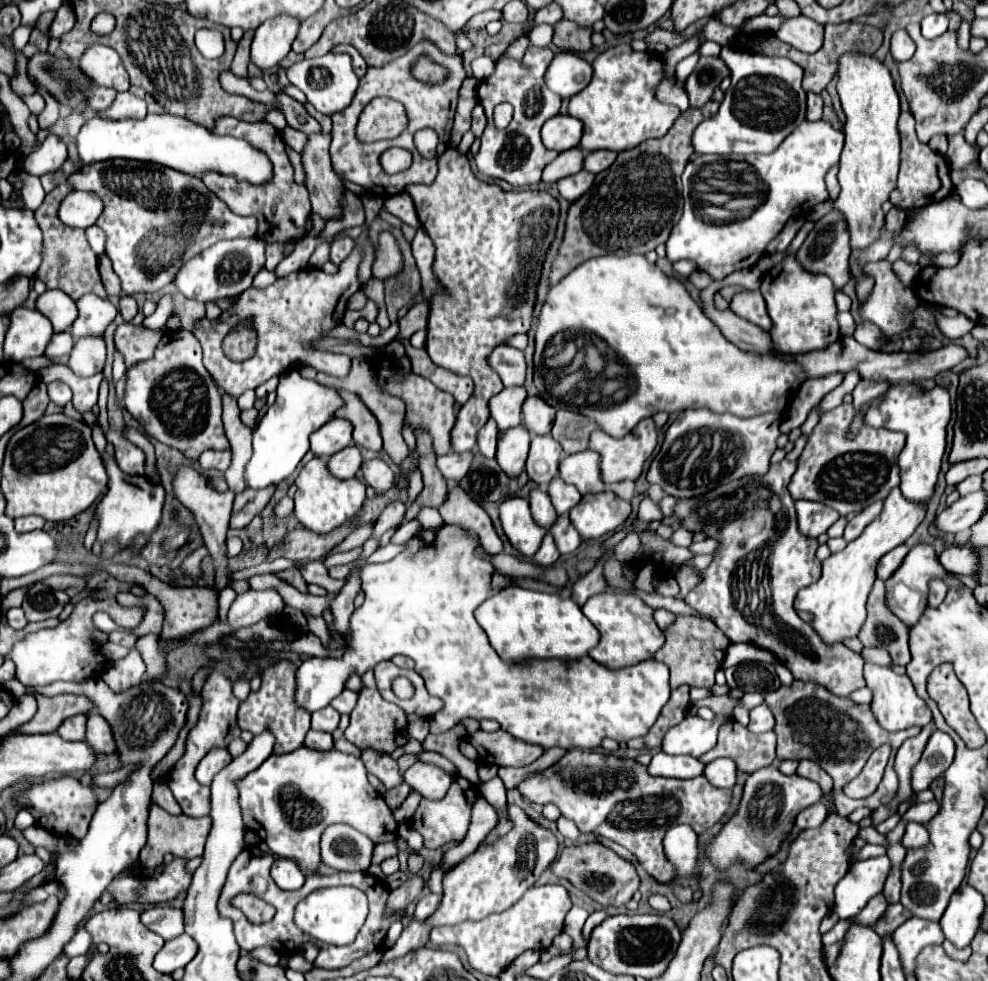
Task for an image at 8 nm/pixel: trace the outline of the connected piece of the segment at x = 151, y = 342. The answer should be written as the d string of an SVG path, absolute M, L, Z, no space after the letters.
M131 322L119 325L114 333L116 349L124 355L126 367L150 359L154 355L154 347L158 345L164 331L148 331L142 327L136 327Z

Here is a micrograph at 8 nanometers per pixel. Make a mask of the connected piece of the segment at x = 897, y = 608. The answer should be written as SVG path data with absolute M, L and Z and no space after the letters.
M918 543L910 549L902 565L894 571L894 575L886 581L886 605L896 613L904 623L914 625L920 617L922 611L928 607L928 585L932 579L942 579L948 587L966 587L958 577L948 573L942 563L938 561L938 555L932 545L928 543Z

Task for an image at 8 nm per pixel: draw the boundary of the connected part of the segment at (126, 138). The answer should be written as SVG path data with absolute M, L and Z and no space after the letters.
M168 113L120 121L94 115L92 119L88 119L88 123L82 125L80 133L76 135L76 147L84 165L120 157L166 165L196 177L202 171L218 171L222 175L236 175L238 179L246 179L254 185L260 185L272 177L272 165L268 157L258 149L254 151L254 147L250 147L250 143L246 143L244 139L212 135L206 127Z

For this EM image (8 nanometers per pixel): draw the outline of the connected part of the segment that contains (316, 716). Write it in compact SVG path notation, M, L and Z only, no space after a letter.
M324 707L322 711L312 713L312 729L314 731L328 731L332 733L338 727L340 713L334 707Z

